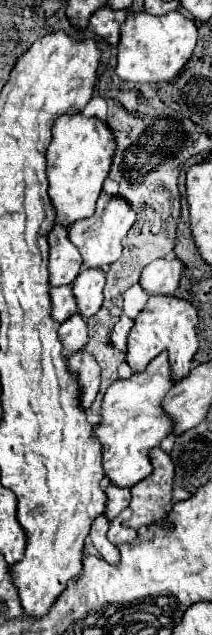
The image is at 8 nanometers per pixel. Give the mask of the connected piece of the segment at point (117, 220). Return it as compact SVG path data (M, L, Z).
M101 194L97 200L97 210L91 218L79 220L69 228L69 240L79 248L81 256L83 256L83 264L89 268L105 268L111 266L113 262L117 262L121 258L123 252L123 238L127 236L129 228L133 226L137 214L135 210L127 204L127 200L123 200L121 196L109 196L109 194Z

